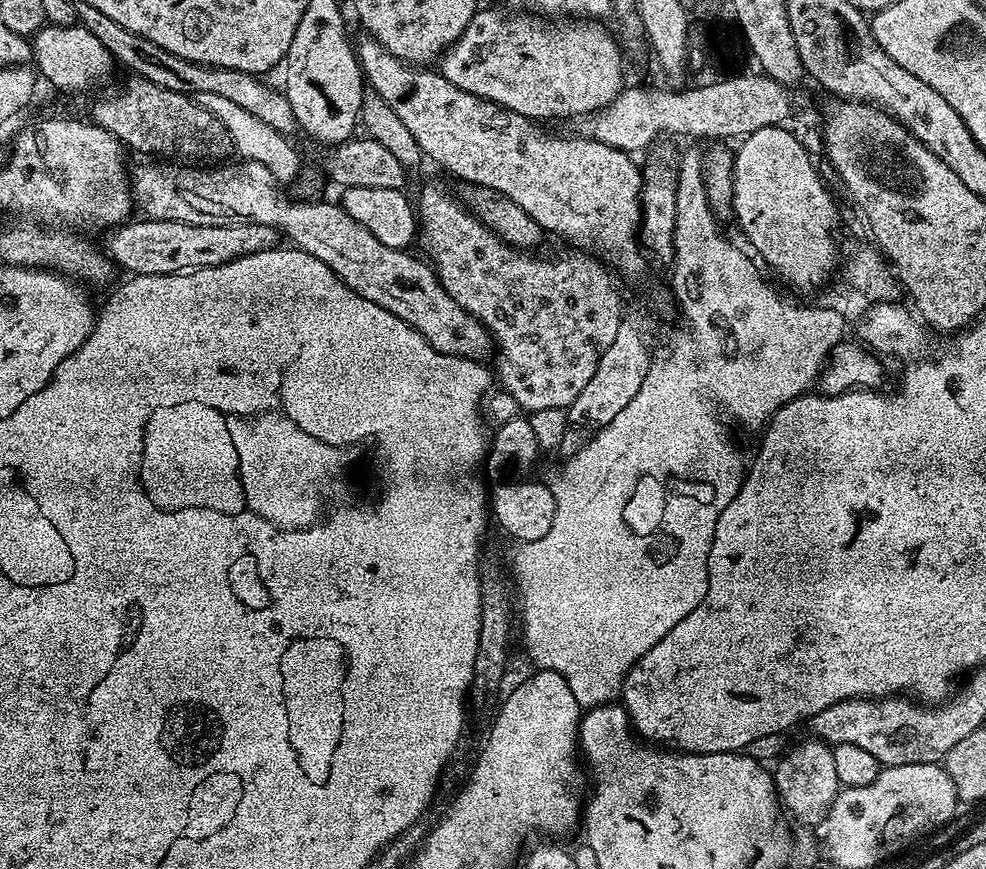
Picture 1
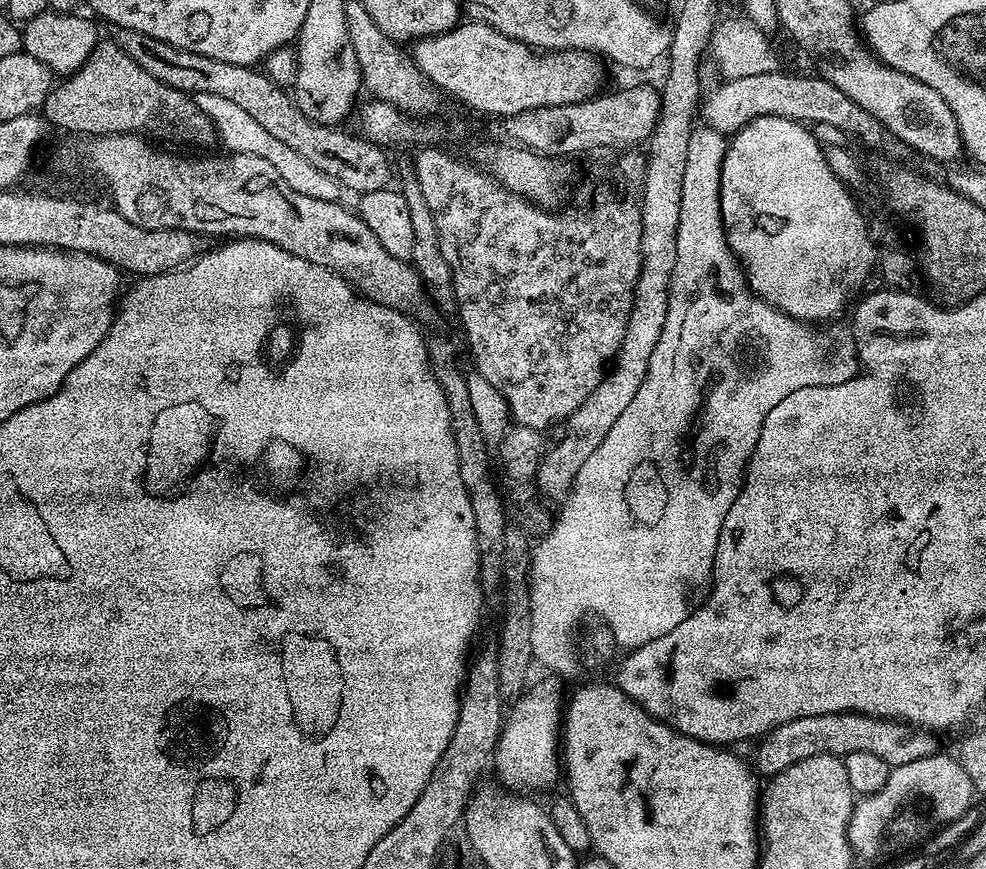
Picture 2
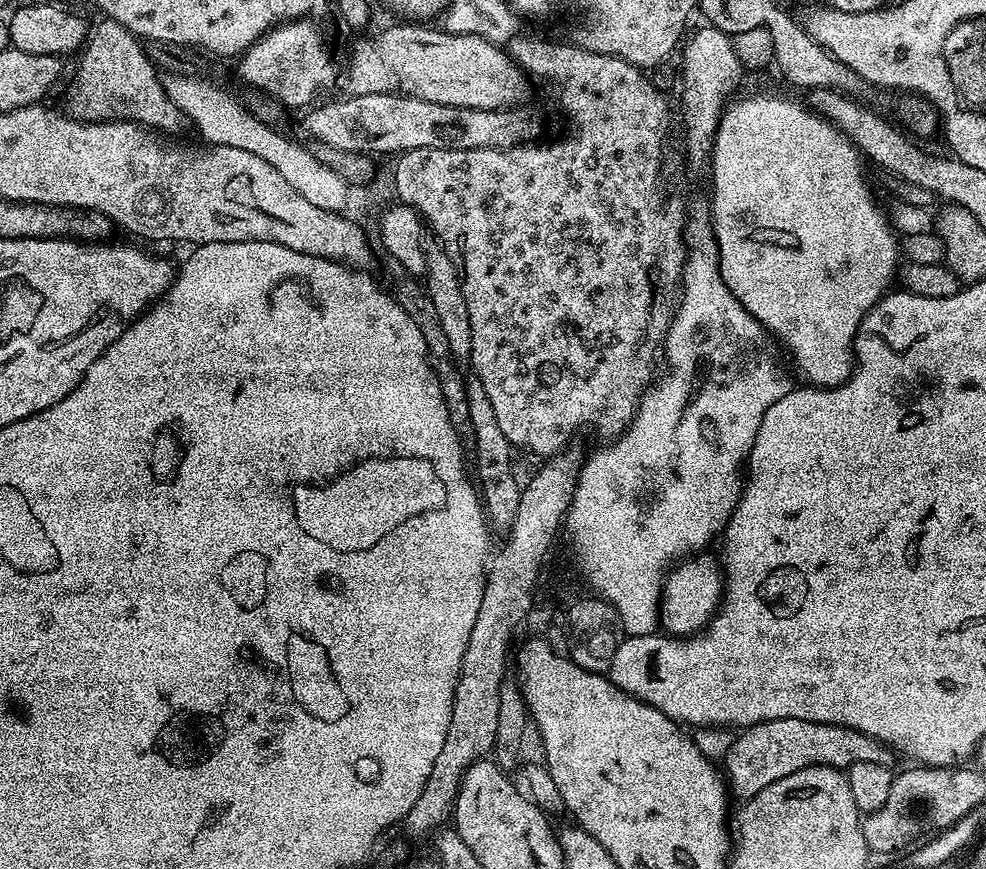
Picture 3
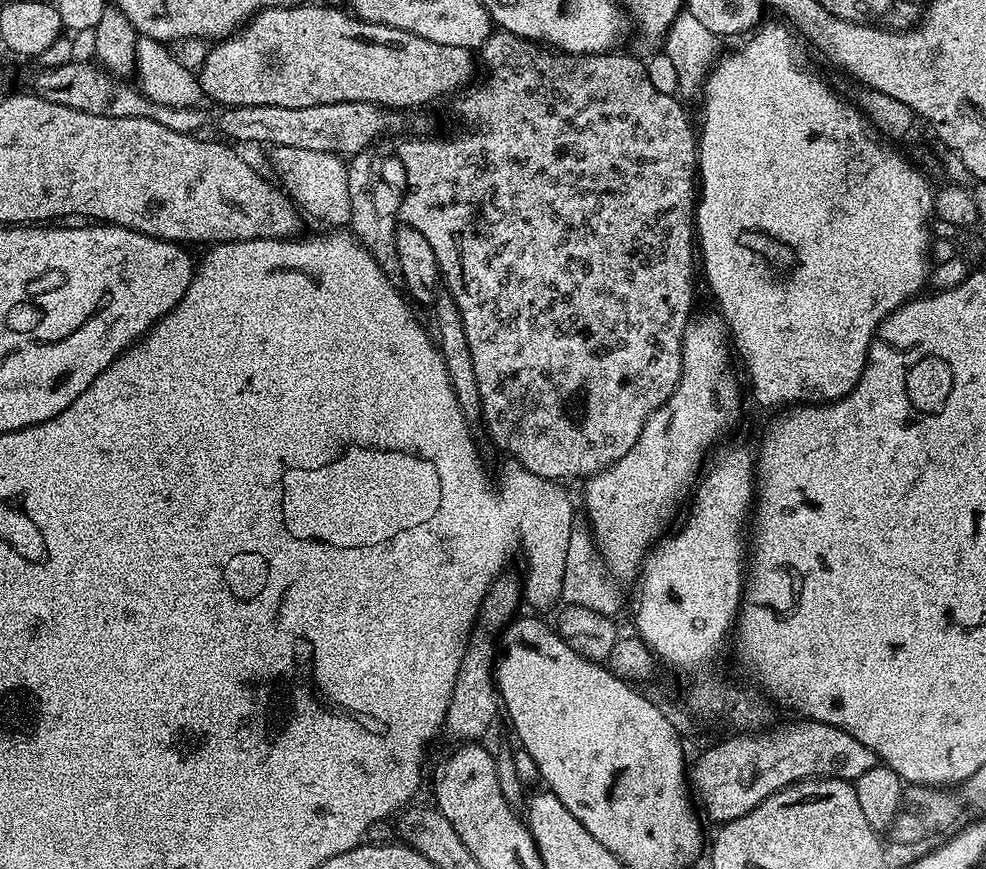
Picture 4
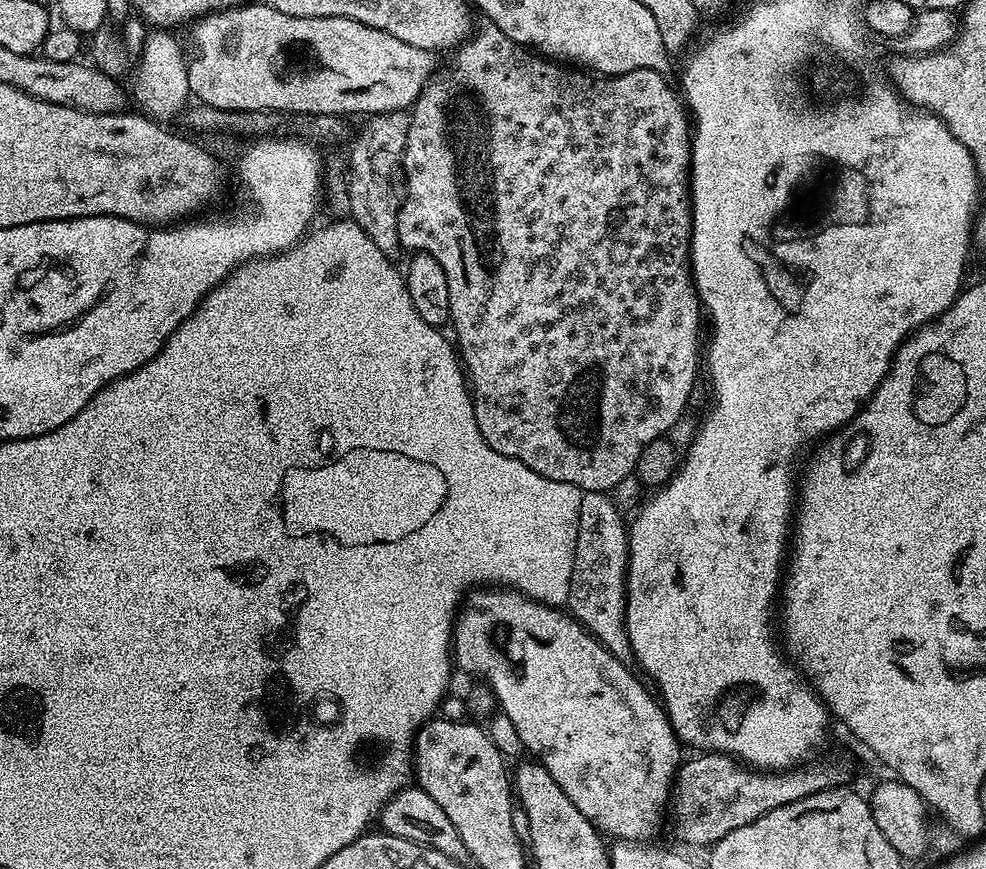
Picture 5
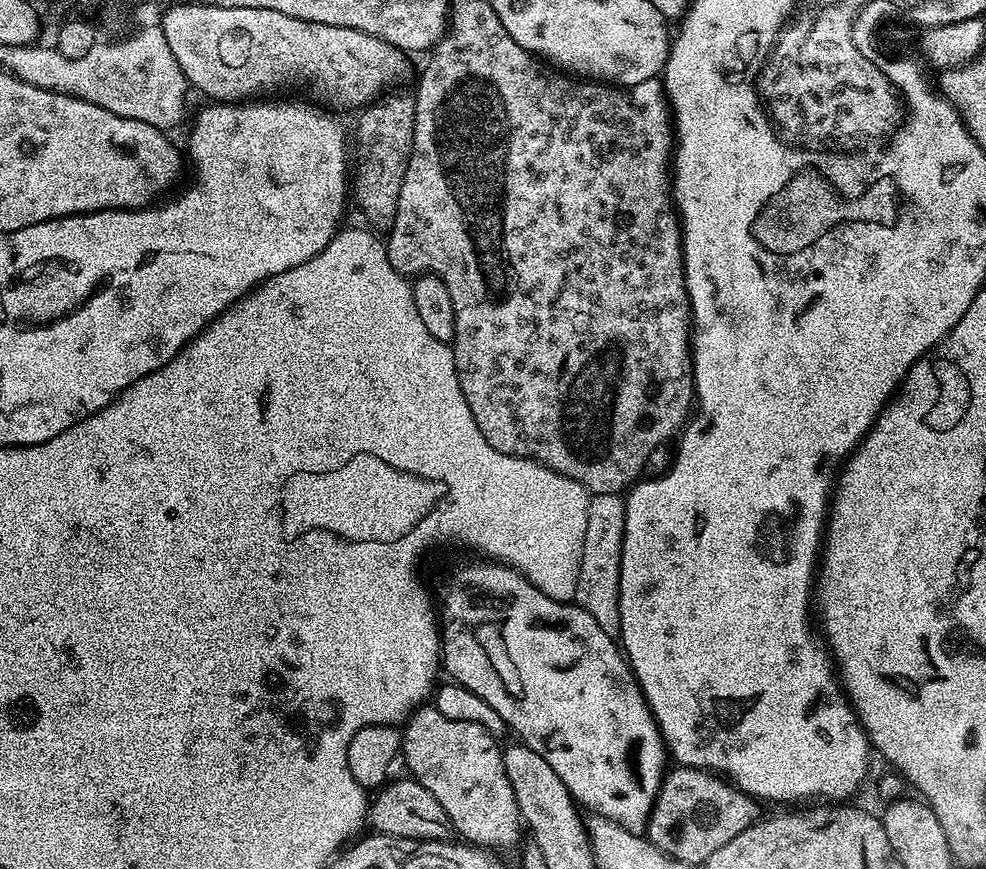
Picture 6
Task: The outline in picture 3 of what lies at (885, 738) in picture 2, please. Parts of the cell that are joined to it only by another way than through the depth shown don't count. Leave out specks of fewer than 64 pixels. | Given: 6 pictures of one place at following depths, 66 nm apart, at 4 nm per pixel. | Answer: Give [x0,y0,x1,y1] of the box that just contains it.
[722,718,898,801]

